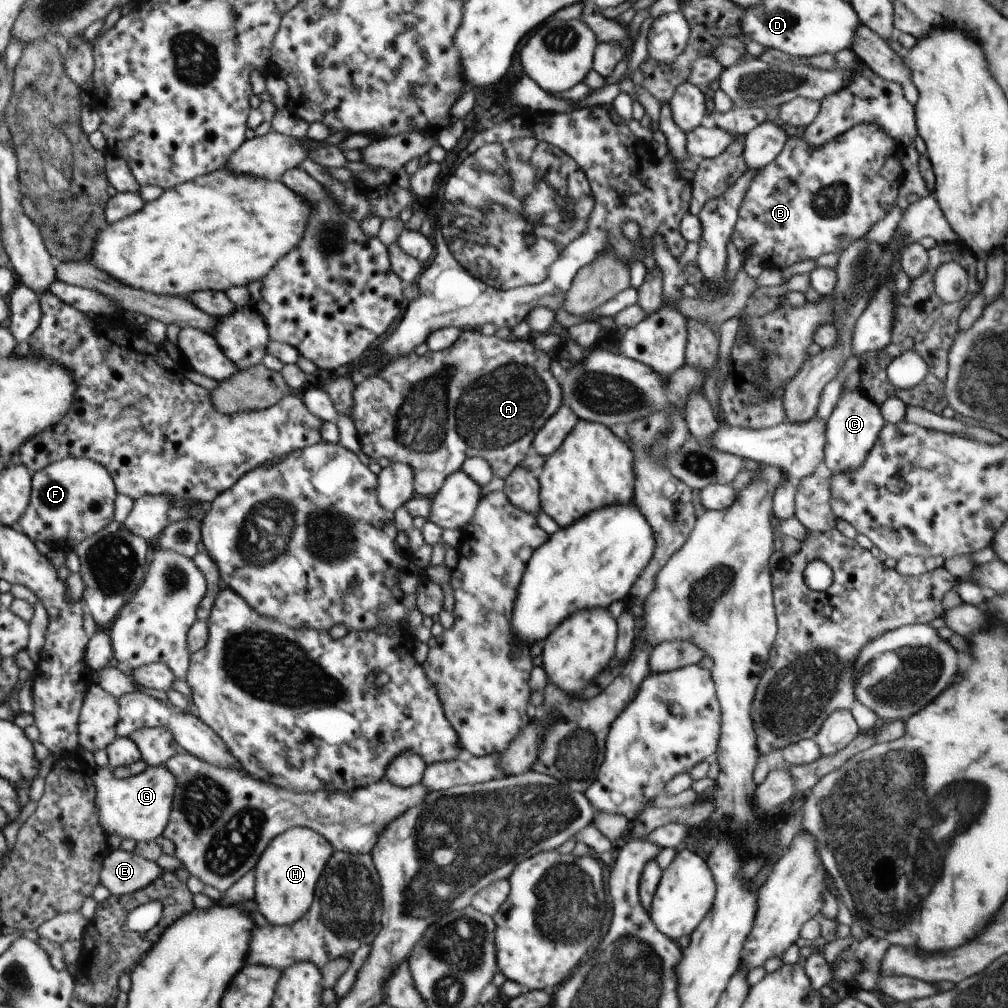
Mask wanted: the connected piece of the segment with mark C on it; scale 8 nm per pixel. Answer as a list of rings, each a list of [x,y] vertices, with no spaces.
[[[843,388],[832,414],[826,421],[827,446],[824,447],[824,464],[830,469],[832,475],[860,468],[885,423],[879,405],[871,401],[861,389]]]

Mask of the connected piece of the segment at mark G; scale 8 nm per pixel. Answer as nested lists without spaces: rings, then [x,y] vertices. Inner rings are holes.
[[[167,764],[148,766],[146,772],[136,776],[118,778],[114,769],[96,767],[98,786],[98,810],[100,820],[108,836],[116,834],[122,838],[133,838],[138,843],[152,841],[164,835],[175,811],[178,776],[172,774]]]

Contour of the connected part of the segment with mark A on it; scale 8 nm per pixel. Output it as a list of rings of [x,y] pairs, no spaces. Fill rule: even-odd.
[[[464,329],[460,332],[460,336],[448,347],[438,350],[426,352],[420,356],[416,352],[410,352],[410,354],[400,354],[396,356],[394,360],[390,360],[388,364],[385,364],[385,368],[381,369],[378,374],[374,374],[369,380],[361,378],[358,390],[356,390],[356,408],[354,408],[354,419],[356,426],[360,433],[360,444],[363,458],[371,462],[377,462],[380,458],[386,458],[390,462],[404,462],[412,468],[414,472],[414,490],[420,494],[420,496],[432,496],[443,487],[443,484],[448,478],[456,471],[460,471],[464,461],[470,457],[484,458],[490,464],[492,476],[495,478],[505,479],[510,476],[510,472],[519,466],[528,456],[534,448],[535,436],[540,430],[542,430],[547,420],[555,414],[561,407],[560,400],[560,386],[558,380],[552,376],[550,372],[550,356],[542,350],[538,350],[534,344],[532,344],[531,338],[527,339],[514,339],[504,340],[504,338],[498,338],[498,336],[485,336],[478,329]],[[468,390],[468,398],[462,398],[462,394]]]

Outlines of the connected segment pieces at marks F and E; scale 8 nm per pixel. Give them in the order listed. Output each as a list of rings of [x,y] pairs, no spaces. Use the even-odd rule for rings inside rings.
[[[88,457],[56,461],[34,474],[31,506],[18,525],[32,540],[71,552],[115,521],[119,489],[115,477],[103,464]]]
[[[116,850],[107,856],[102,871],[102,882],[114,895],[125,895],[148,888],[165,870],[156,860],[134,851]]]

